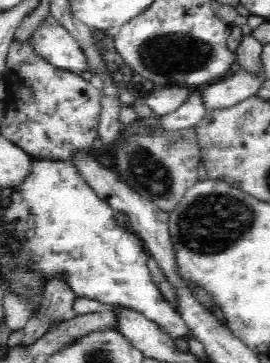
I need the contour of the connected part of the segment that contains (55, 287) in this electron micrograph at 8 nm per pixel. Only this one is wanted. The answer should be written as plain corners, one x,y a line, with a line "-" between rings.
50,280
44,284
38,310
24,326
22,345
30,345
38,340
48,328
54,324
75,316
72,304
75,293
65,284
64,280

